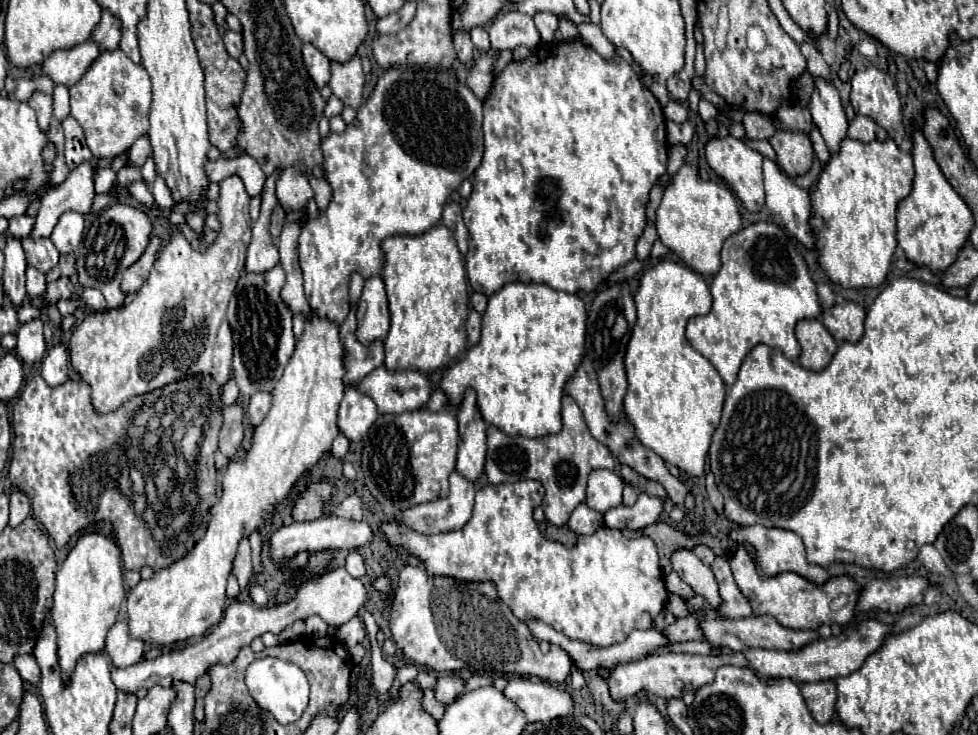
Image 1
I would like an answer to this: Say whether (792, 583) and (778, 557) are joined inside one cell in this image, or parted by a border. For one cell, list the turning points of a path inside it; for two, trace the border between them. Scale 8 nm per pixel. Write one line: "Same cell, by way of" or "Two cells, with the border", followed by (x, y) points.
Two cells, with the border (765, 577), (777, 576), (782, 572), (796, 572), (796, 574), (800, 574), (806, 580), (810, 580), (814, 584), (820, 584)

